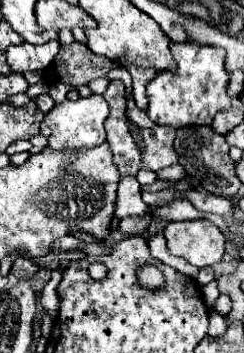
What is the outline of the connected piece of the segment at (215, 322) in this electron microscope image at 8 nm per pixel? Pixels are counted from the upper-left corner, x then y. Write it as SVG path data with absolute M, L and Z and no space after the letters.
M211 306L209 309L209 327L208 335L210 336L221 336L226 330L226 320L224 317L212 310Z

